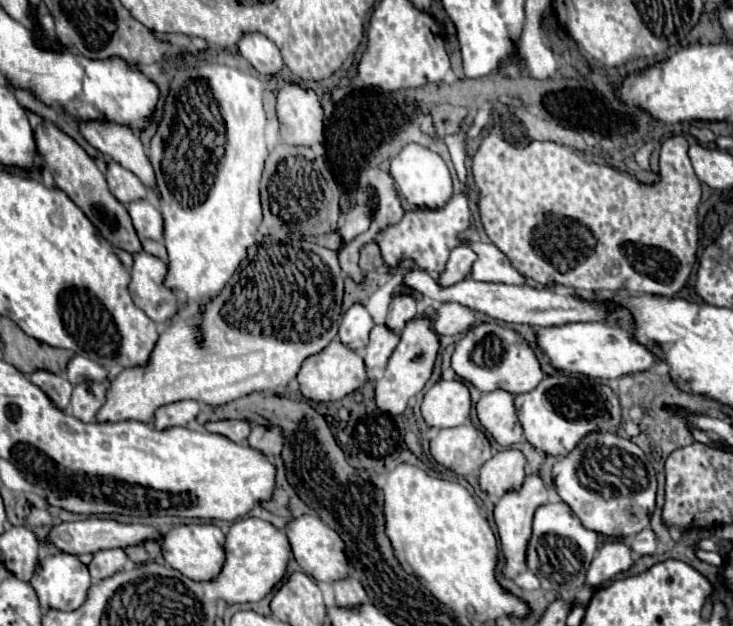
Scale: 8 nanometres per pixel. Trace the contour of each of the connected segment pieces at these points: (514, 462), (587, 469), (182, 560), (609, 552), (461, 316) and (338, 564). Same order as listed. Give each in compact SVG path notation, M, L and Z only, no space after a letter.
M501 450L493 454L479 472L479 484L491 498L501 498L505 492L515 492L525 480L527 458L515 450Z
M597 432L587 436L573 452L557 460L553 480L561 500L593 532L629 538L649 526L655 510L655 470L639 446L617 434Z
M197 524L197 526L179 526L169 530L163 536L163 558L165 558L165 540L167 540L167 562L191 580L205 582L217 578L225 564L225 534L215 524Z
M623 540L607 542L599 554L595 556L589 572L587 572L587 584L599 586L601 582L629 570L633 564L633 550Z
M445 302L437 308L437 322L435 328L443 336L463 334L477 322L477 314L471 308L465 308L463 304Z
M305 514L301 518L291 520L285 528L285 534L291 542L297 564L311 578L315 576L315 580L319 582L333 582L333 580L345 580L345 576L353 576L353 572L349 572L347 568L349 560L345 560L345 542L341 540L341 536L337 536L337 532L333 532L333 528L325 526L317 514Z

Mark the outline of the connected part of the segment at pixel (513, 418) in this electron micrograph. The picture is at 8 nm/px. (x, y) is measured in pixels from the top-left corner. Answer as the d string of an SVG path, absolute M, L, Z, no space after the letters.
M505 390L487 392L477 402L477 416L489 434L501 446L513 446L523 440L523 428L513 408L515 396Z

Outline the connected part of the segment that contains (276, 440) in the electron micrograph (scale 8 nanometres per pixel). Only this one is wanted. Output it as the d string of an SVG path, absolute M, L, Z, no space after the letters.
M255 426L251 430L251 434L249 434L249 446L261 450L269 458L281 454L281 448L283 448L281 428L261 428L261 426Z

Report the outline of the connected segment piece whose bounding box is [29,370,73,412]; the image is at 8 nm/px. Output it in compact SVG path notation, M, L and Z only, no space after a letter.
M37 370L29 376L29 380L39 386L47 396L49 400L53 400L53 404L57 408L61 408L63 412L69 408L69 400L71 400L71 392L73 392L73 386L69 384L69 380L65 376L57 376L57 374L51 374L47 370Z

